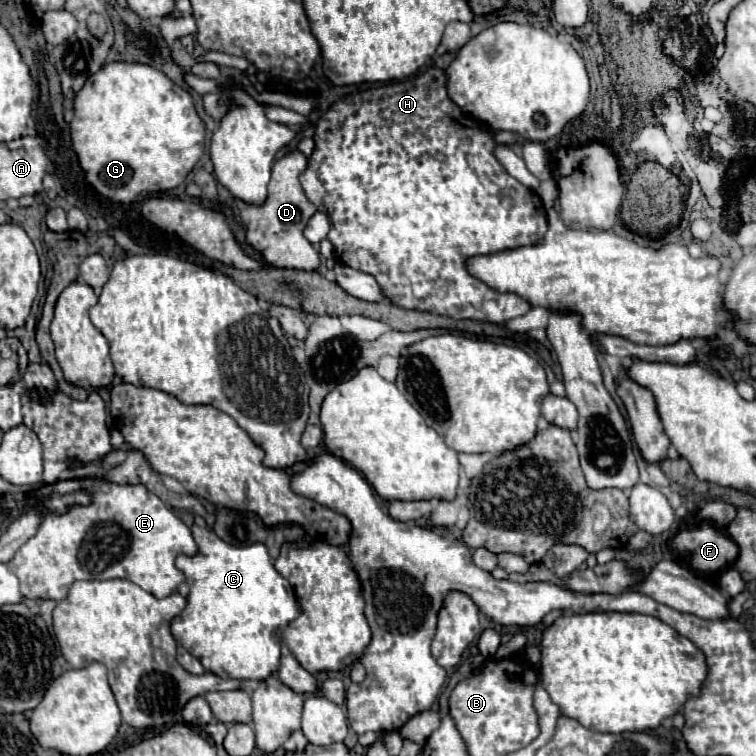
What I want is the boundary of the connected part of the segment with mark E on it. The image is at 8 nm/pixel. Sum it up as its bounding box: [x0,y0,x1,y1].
[7,482,197,600]

